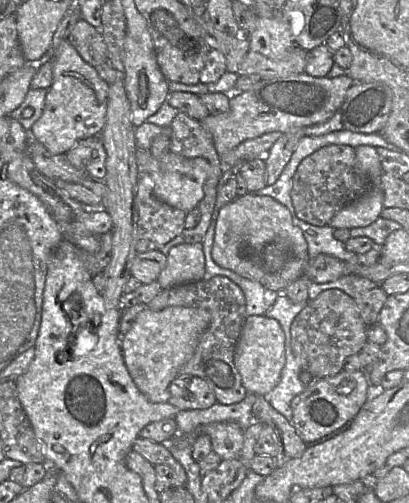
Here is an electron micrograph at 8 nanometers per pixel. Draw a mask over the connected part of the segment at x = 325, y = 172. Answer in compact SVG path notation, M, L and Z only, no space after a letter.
M335 144L318 149L302 160L292 179L290 196L299 219L325 226L341 209L365 194L369 186L367 176L357 165L355 148Z

